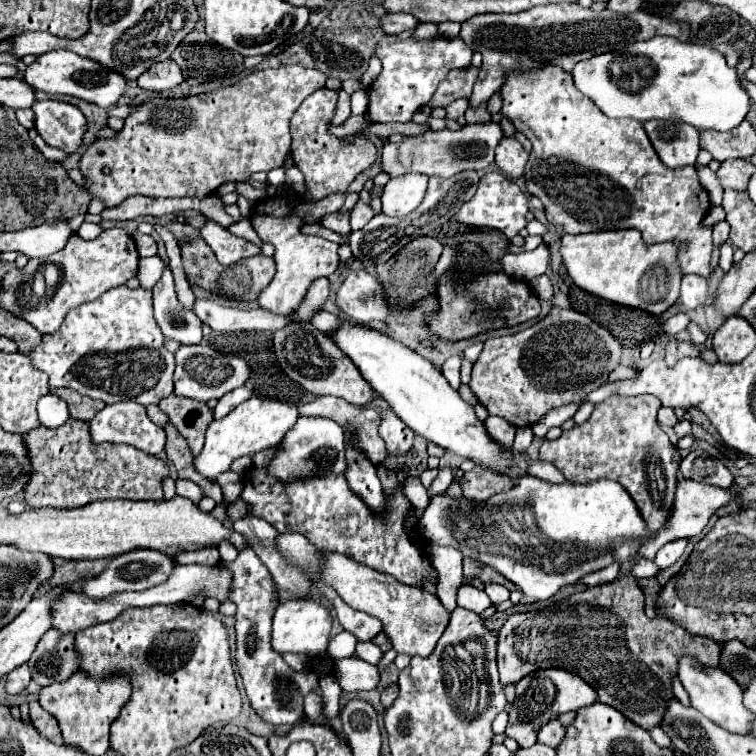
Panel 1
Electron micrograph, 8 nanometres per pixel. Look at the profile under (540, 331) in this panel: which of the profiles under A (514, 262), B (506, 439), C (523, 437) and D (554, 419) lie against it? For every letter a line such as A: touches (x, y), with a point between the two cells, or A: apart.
A: apart
B: touches (504, 419)
C: touches (523, 427)
D: touches (552, 409)

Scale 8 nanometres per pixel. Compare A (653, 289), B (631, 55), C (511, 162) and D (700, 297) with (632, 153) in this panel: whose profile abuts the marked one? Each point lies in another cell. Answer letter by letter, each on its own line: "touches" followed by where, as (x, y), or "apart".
A: touches (642, 239)
B: touches (598, 106)
C: touches (525, 165)
D: touches (696, 274)

